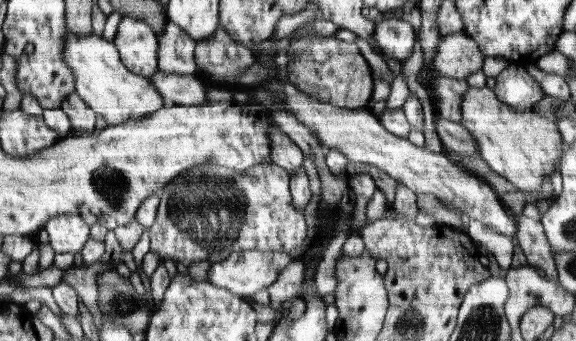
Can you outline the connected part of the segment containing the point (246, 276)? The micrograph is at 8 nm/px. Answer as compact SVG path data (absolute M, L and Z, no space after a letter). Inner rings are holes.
M243 250L231 253L226 259L221 262L211 264L208 270L207 282L213 283L217 287L225 287L239 297L251 297L255 292L259 292L261 288L273 285L277 278L283 273L285 268L295 259L289 257L289 253L281 251L261 250Z

